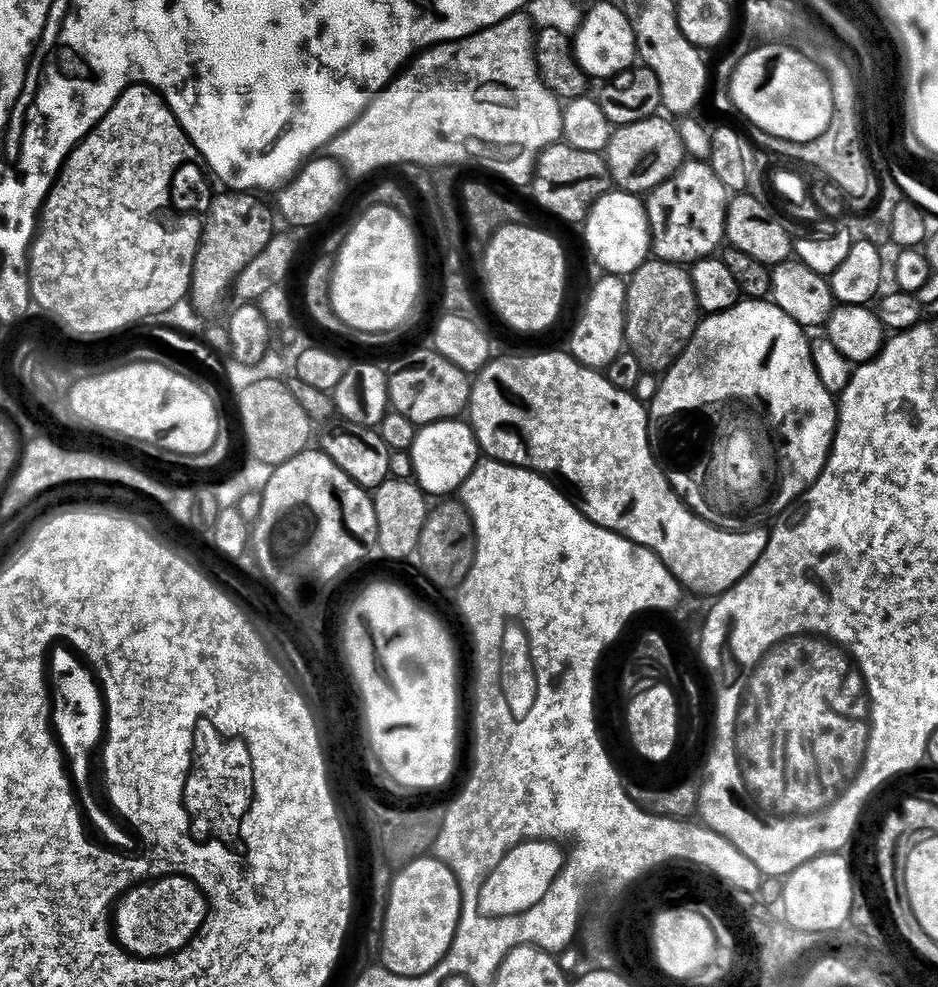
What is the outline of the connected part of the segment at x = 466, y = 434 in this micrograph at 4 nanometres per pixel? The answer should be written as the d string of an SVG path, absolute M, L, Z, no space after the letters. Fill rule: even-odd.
M457 418L423 425L413 438L410 455L413 472L411 475L420 489L432 498L448 498L451 497L448 496L451 492L452 495L459 493L466 478L476 468L482 453L476 443L476 436L472 433L471 423Z

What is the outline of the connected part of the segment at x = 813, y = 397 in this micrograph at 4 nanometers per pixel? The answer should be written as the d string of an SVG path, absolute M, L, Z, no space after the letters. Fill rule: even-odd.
M741 299L740 303L734 305L725 312L714 312L705 315L697 323L696 333L689 339L690 350L680 353L682 362L675 361L672 367L663 373L664 381L660 384L660 389L656 392L652 404L647 405L648 418L662 418L664 414L672 414L680 408L692 408L700 406L706 402L716 402L722 398L732 396L758 396L764 394L766 398L766 384L774 390L778 390L776 380L778 380L778 358L770 358L770 370L756 370L758 366L752 362L754 350L748 346L736 346L738 342L734 340L772 340L772 344L782 344L784 340L784 406L772 406L772 416L776 422L776 428L780 430L780 462L782 462L782 500L791 505L796 499L803 497L808 491L809 486L820 476L820 471L824 469L825 462L828 461L828 452L832 448L832 438L836 435L836 414L838 411L838 400L830 389L824 385L824 380L820 377L820 372L816 369L816 360L812 357L812 344L808 341L809 333L801 328L790 314L786 314L777 304L772 303L771 299Z

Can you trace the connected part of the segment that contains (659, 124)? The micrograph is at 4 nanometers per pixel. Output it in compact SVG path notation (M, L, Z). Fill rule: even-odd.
M663 116L640 119L635 123L623 124L613 129L604 151L606 166L613 185L632 195L645 195L657 188L683 167L686 151L678 134L678 127ZM652 157L646 169L646 160Z

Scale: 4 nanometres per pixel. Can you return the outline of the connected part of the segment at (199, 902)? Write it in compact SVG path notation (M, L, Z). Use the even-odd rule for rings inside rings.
M162 876L128 889L114 904L114 939L129 956L158 960L181 952L200 933L208 917L208 900L186 876Z

